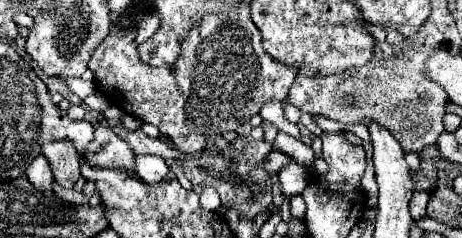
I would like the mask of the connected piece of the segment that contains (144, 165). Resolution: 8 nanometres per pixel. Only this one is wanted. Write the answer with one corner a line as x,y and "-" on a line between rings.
137,155
137,159
135,159
135,171
137,171
137,175
145,183
155,185
155,183
161,183
167,177
169,167
157,155

